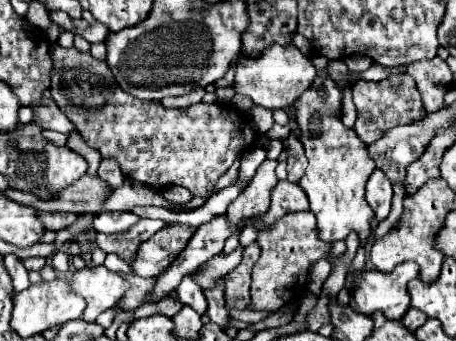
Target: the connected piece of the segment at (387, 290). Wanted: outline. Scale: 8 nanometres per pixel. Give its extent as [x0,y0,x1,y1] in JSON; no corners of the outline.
[352,262,418,320]

